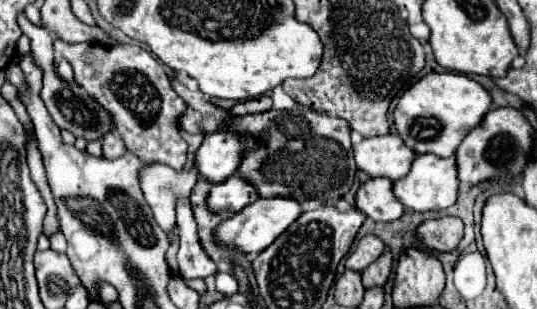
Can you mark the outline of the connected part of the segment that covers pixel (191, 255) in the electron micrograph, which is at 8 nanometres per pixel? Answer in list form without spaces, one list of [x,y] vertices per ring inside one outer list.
[[[189,199],[177,201],[177,227],[179,227],[179,273],[183,279],[205,279],[217,273],[215,263],[205,255],[197,239],[197,223]]]

